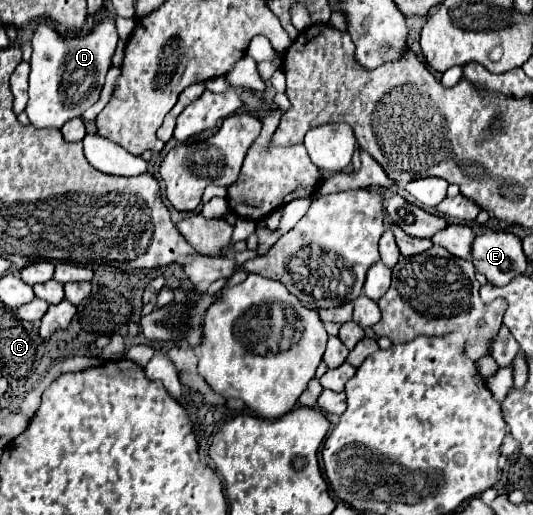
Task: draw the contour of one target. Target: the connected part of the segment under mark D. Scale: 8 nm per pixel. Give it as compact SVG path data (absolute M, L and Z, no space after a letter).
M103 18L87 36L61 36L53 26L37 20L31 34L31 74L29 102L25 112L37 128L61 128L67 120L81 116L99 100L105 84L105 74L111 68L111 58L119 42L115 20Z

